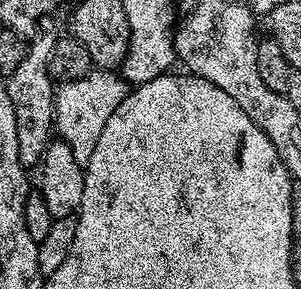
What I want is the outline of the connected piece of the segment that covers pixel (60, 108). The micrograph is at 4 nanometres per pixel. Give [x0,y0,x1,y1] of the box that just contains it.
[55,69,131,167]

